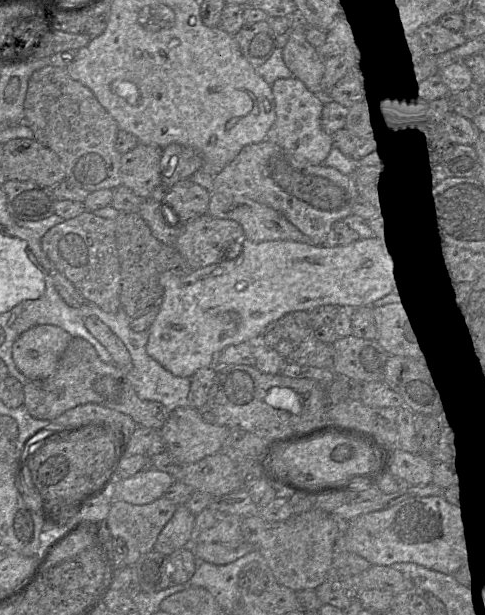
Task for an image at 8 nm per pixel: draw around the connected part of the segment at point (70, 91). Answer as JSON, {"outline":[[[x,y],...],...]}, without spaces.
{"outline":[[[49,65],[31,75],[24,100],[23,123],[32,129],[37,141],[59,157],[66,173],[65,180],[88,192],[114,190],[122,185],[120,176],[122,155],[116,149],[118,124],[99,103],[93,92],[79,81],[72,79],[66,69]]]}

